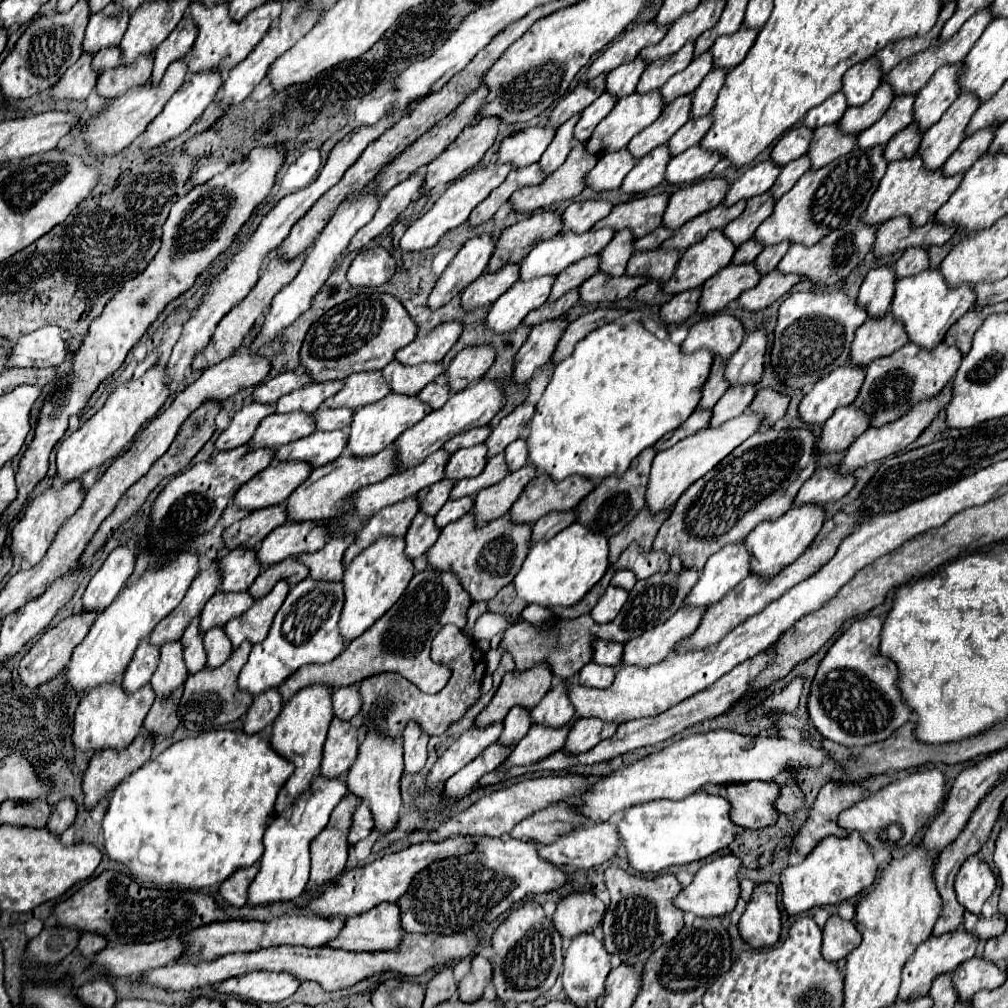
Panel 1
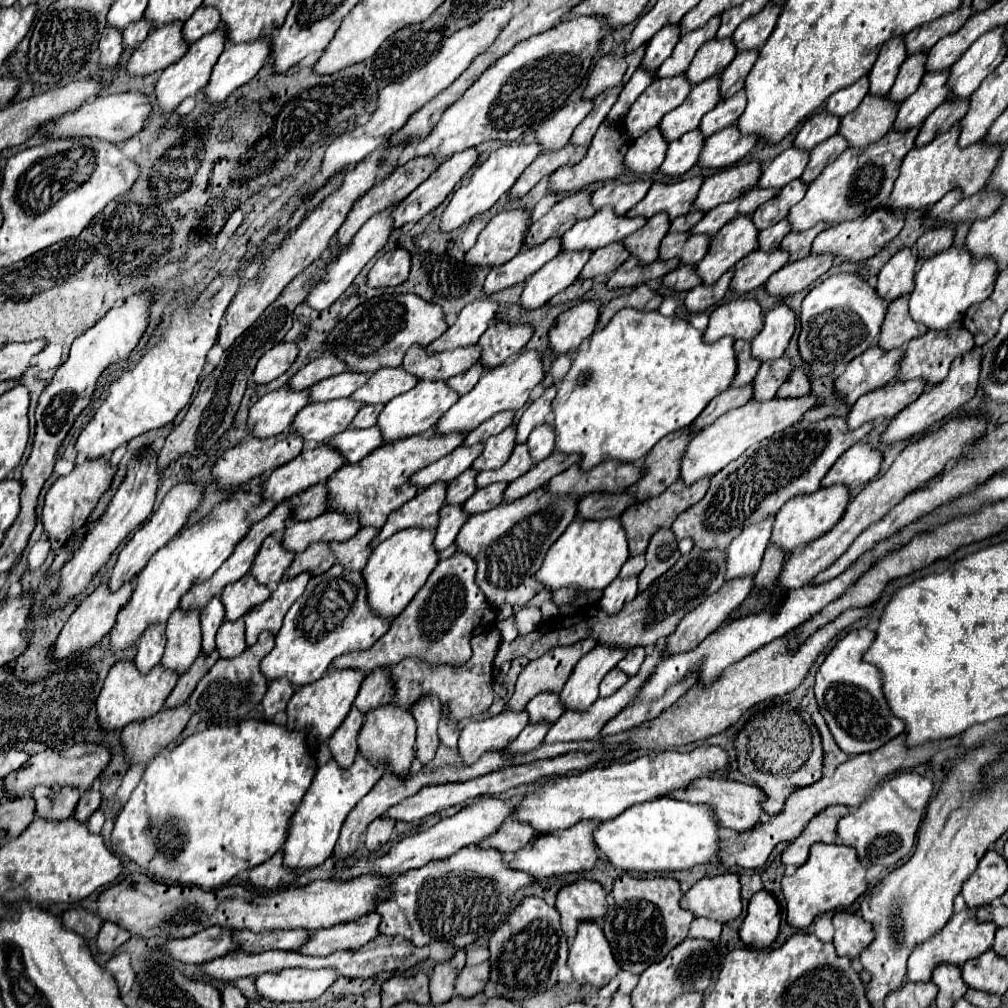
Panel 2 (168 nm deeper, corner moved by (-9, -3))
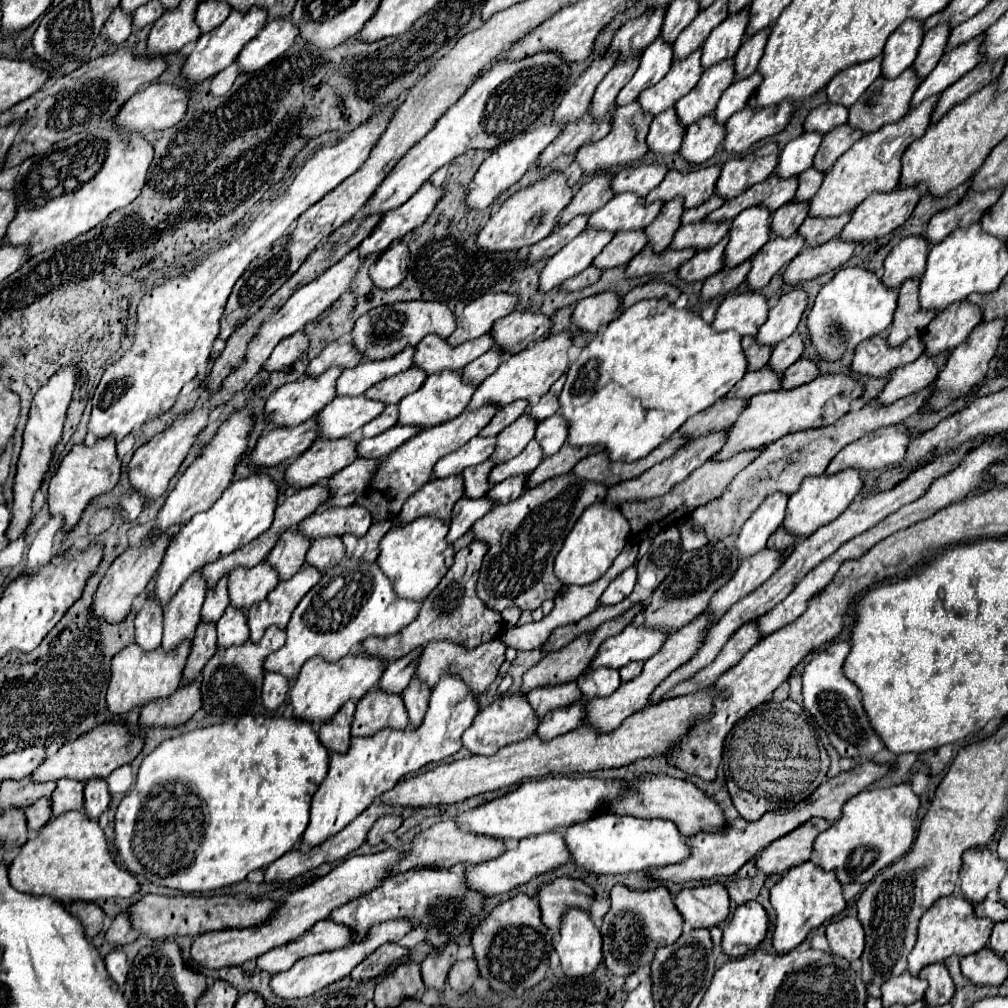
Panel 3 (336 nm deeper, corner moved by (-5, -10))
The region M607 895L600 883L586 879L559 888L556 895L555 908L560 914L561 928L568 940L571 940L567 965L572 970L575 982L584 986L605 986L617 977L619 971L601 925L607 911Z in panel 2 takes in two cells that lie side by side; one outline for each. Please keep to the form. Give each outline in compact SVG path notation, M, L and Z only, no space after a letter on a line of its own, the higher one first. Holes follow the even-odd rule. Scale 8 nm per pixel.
M579 879L559 888L556 895L555 908L560 914L561 928L568 940L575 938L577 926L582 921L597 921L602 923L607 911L606 897L602 885L594 880Z
M579 923L575 938L570 941L567 965L572 970L575 982L584 986L602 987L617 977L619 965L601 923Z

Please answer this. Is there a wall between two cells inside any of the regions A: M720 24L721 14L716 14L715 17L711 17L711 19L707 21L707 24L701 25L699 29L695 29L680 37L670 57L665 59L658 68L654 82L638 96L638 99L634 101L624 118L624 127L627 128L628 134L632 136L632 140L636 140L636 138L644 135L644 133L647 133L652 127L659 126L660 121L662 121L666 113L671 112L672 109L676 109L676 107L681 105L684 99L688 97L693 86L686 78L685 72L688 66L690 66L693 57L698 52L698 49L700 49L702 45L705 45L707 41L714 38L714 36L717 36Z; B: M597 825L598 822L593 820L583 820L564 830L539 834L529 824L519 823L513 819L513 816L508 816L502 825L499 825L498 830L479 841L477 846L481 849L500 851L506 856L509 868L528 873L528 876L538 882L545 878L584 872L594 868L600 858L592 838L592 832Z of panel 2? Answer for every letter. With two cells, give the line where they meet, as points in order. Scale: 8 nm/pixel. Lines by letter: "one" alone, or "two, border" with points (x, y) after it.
A: two, border (684, 73), (680, 72), (672, 76), (656, 78)
B: two, border (538, 833), (522, 845), (506, 857)

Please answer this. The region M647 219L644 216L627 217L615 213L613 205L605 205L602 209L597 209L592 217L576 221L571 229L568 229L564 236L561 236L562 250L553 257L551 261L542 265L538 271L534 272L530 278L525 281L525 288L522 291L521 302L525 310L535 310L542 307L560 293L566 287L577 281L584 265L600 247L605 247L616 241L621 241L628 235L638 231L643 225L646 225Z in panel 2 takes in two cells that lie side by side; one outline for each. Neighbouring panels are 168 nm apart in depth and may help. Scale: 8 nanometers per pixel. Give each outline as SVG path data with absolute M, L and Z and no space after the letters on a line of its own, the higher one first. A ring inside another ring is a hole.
M605 205L602 209L597 209L592 217L576 221L576 224L561 236L561 252L582 249L596 252L600 247L625 239L646 225L646 222L644 216L631 218L619 215L615 213L613 205Z
M582 249L560 252L551 261L542 265L525 281L521 302L525 310L542 307L566 287L577 281L592 251Z

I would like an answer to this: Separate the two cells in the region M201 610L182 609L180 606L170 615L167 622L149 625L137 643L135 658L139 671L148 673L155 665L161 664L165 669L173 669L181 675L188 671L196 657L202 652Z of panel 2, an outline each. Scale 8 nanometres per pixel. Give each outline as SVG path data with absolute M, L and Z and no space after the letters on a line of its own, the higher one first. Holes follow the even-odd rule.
M180 606L170 615L164 631L167 642L161 665L181 675L188 671L202 652L201 610L182 609Z
M166 622L149 625L142 634L137 643L135 658L139 671L148 673L155 665L161 664L162 656L166 647L167 637L164 633Z

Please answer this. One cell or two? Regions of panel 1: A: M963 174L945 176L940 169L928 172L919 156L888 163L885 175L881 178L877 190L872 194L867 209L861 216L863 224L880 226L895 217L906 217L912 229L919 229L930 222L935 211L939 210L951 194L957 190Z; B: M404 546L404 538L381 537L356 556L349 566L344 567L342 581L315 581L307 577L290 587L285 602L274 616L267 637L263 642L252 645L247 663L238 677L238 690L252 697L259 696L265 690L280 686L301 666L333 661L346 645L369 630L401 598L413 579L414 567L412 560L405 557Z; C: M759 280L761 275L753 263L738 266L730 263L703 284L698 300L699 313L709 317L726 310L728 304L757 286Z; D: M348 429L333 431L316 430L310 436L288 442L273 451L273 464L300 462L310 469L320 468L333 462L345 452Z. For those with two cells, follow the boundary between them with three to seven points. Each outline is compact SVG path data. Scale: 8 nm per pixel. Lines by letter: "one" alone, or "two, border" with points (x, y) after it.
A: one
B: two, border (342, 581), (343, 603), (337, 626), (339, 635), (346, 644)
C: one
D: one

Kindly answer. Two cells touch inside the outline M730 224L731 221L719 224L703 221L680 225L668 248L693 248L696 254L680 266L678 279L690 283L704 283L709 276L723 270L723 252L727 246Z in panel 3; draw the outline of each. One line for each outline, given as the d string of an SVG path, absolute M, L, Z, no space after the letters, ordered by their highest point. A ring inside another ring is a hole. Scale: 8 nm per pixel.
M731 221L719 224L695 222L681 226L676 230L668 248L684 250L693 248L694 251L708 250L711 246L718 244L722 238L727 237Z
M727 237L708 250L696 251L693 258L680 266L677 272L678 279L684 282L705 282L709 276L723 270L723 252L727 246Z

